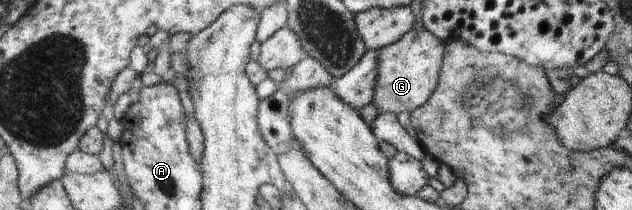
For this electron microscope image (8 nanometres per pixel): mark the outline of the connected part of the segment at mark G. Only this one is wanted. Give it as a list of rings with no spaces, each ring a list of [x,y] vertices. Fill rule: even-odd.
[[[409,30],[399,41],[378,50],[374,105],[380,112],[405,113],[421,107],[437,87],[445,57],[445,42],[429,31]]]

